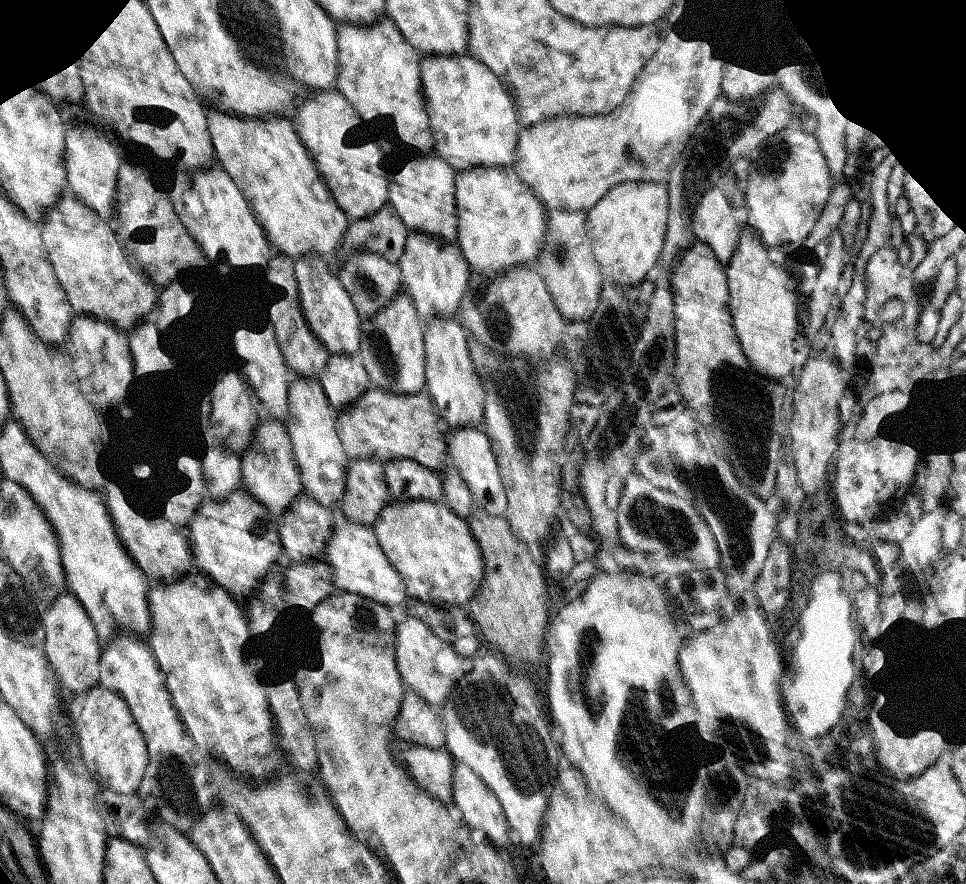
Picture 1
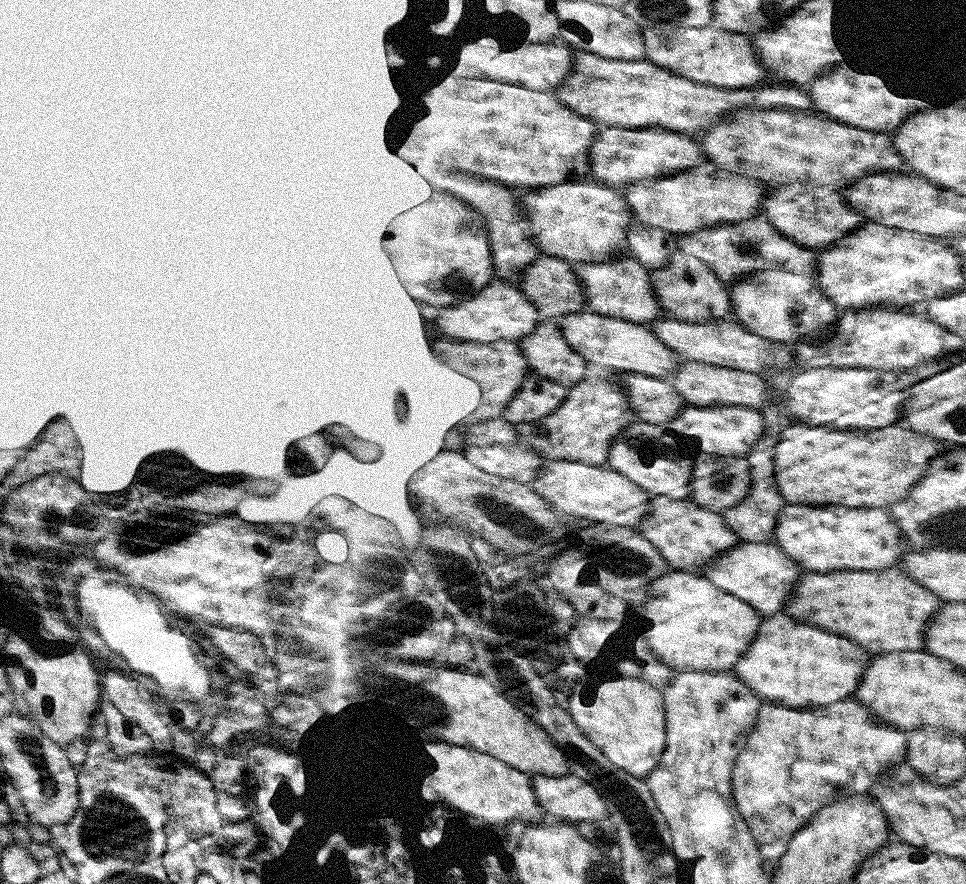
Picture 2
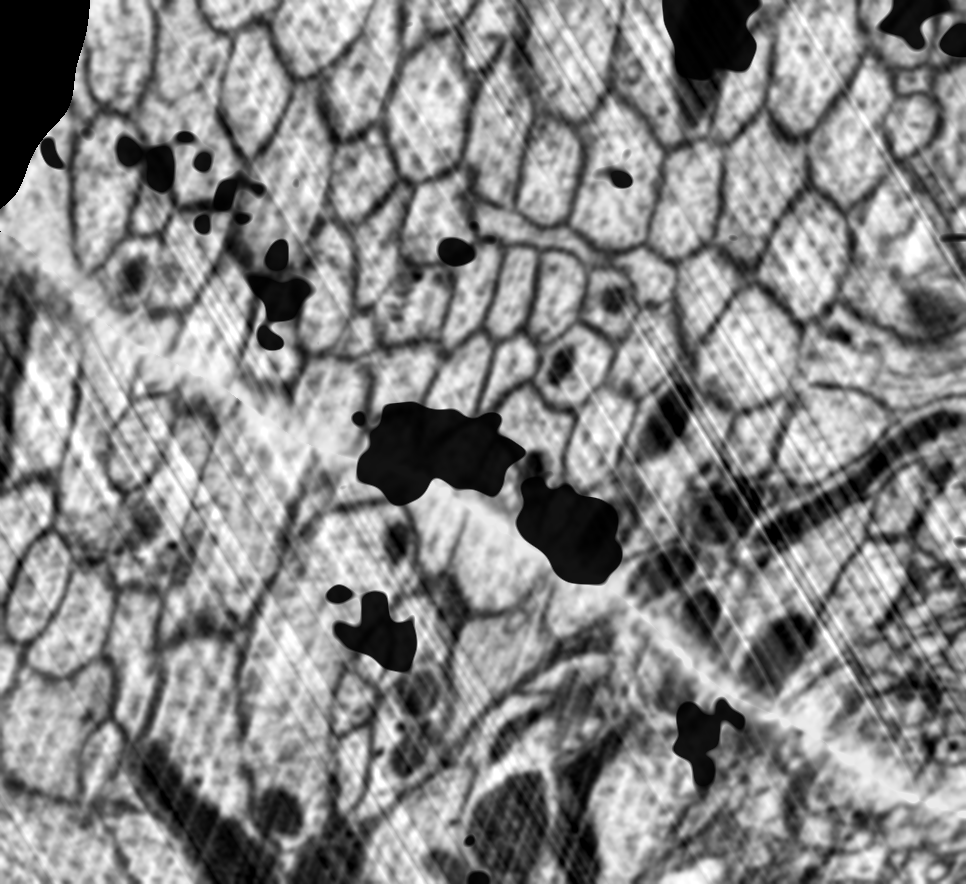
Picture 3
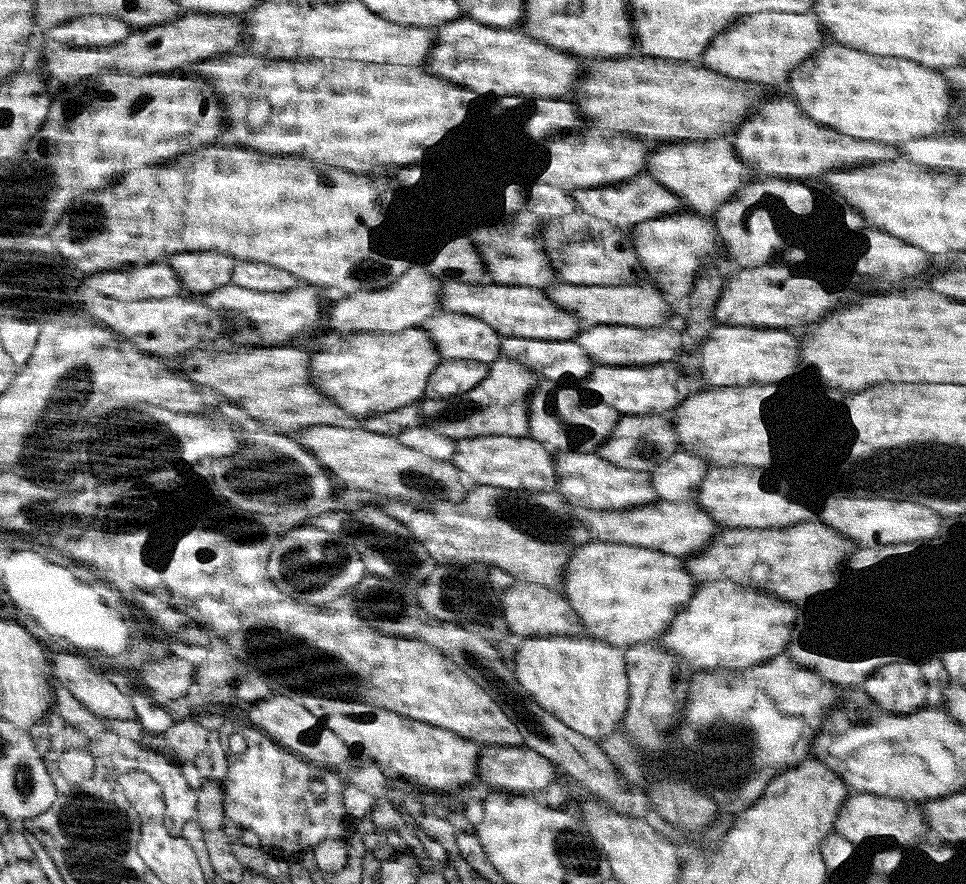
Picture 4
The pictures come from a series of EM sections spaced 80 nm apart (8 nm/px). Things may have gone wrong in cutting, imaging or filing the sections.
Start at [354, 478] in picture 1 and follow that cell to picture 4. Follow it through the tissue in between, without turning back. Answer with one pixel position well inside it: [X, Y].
[458, 336]

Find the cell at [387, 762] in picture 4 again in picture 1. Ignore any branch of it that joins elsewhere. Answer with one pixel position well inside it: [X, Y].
[762, 304]

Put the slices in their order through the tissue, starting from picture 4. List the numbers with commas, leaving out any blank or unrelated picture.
4, 3, 2, 1

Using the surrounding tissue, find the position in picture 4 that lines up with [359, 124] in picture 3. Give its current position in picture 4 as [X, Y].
[768, 155]

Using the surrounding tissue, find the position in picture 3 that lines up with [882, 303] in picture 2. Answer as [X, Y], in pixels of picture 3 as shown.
[463, 104]

